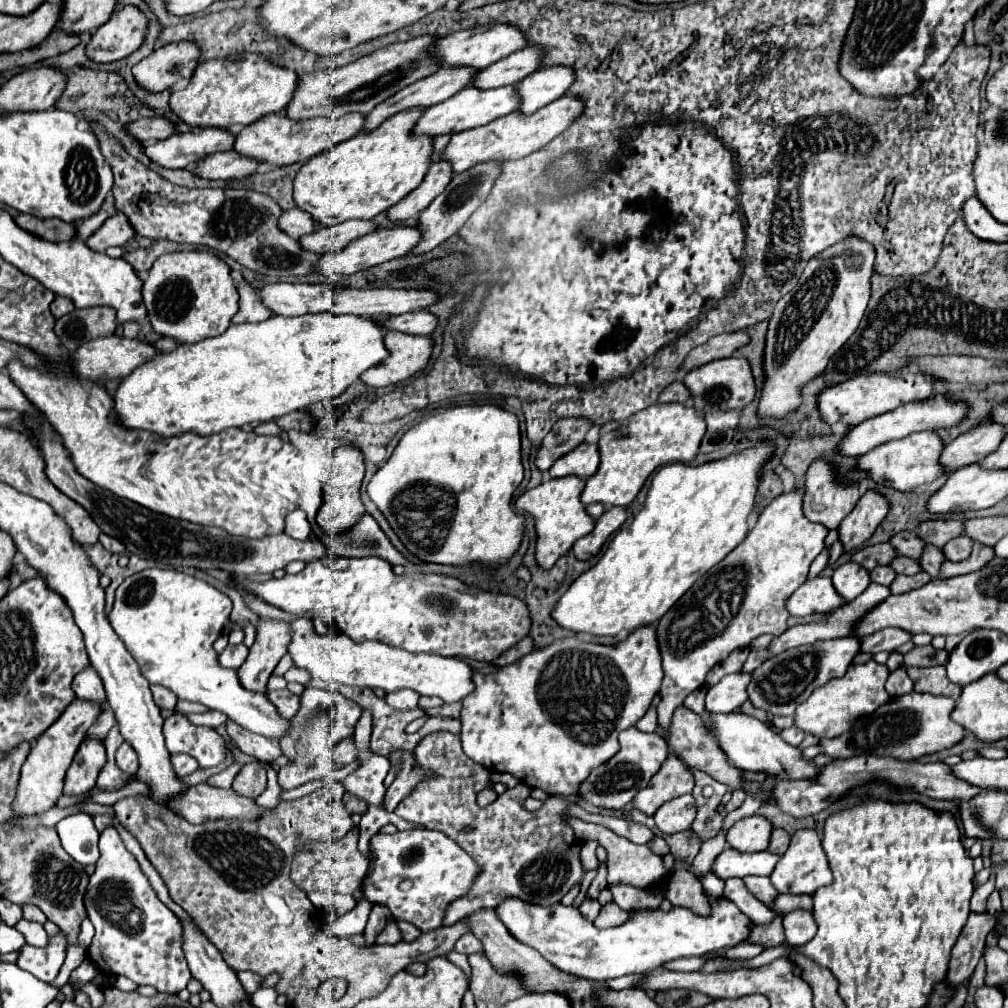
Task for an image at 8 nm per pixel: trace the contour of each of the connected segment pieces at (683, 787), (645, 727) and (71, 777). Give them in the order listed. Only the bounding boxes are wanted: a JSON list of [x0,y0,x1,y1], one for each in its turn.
[[635,753,695,815],[635,707,657,732],[63,737,107,795]]

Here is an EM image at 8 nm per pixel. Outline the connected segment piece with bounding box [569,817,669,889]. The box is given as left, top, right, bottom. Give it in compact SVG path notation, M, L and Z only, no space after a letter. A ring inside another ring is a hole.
M569 817L569 825L575 829L575 835L581 841L595 839L601 843L601 847L607 849L607 881L609 883L629 883L639 889L653 889L653 883L665 883L669 879L669 873L663 867L663 857L655 855L647 845L631 843L629 839L615 835L611 829L607 829L603 825L585 823L577 817Z

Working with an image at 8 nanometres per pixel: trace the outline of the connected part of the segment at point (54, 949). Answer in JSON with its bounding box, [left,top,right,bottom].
[17,933,67,983]

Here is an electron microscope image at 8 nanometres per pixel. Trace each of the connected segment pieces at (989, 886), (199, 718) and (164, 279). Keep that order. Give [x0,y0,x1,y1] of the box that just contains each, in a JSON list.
[[970,866,995,913],[185,711,227,727],[143,251,239,343]]

